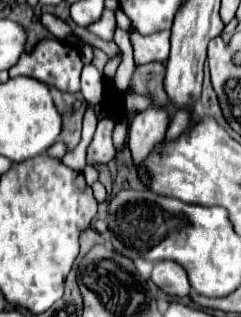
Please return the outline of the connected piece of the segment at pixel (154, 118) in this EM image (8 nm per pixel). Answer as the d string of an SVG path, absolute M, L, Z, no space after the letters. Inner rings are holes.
M150 106L132 120L128 148L134 166L144 162L146 156L154 150L154 146L164 140L166 128L168 128L168 112L164 108Z

